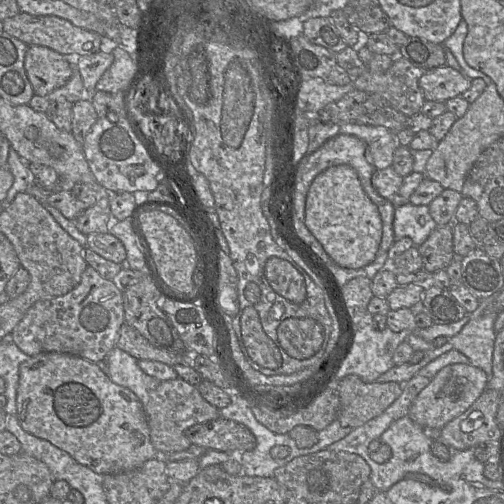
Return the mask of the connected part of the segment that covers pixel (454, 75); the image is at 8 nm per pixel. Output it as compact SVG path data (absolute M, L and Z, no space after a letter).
M450 66L424 71L419 78L419 87L427 101L442 101L460 96L471 85L471 79Z

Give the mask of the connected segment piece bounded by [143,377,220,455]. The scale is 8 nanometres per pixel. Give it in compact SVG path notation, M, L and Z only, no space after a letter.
M181 378L161 381L158 387L151 391L149 400L143 405L150 429L150 439L159 455L168 455L188 449L191 442L185 432L190 427L215 420L220 417L220 410L207 402L194 386Z

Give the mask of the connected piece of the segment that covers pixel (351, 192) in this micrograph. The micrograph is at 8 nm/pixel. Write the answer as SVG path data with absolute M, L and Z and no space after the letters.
M331 166L314 178L306 197L305 224L337 265L359 269L374 261L381 242L382 221L351 166Z

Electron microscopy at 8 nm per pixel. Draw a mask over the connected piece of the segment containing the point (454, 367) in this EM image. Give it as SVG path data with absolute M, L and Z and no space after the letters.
M450 364L442 368L418 394L408 416L425 430L439 431L465 412L487 388L488 375L471 364Z

